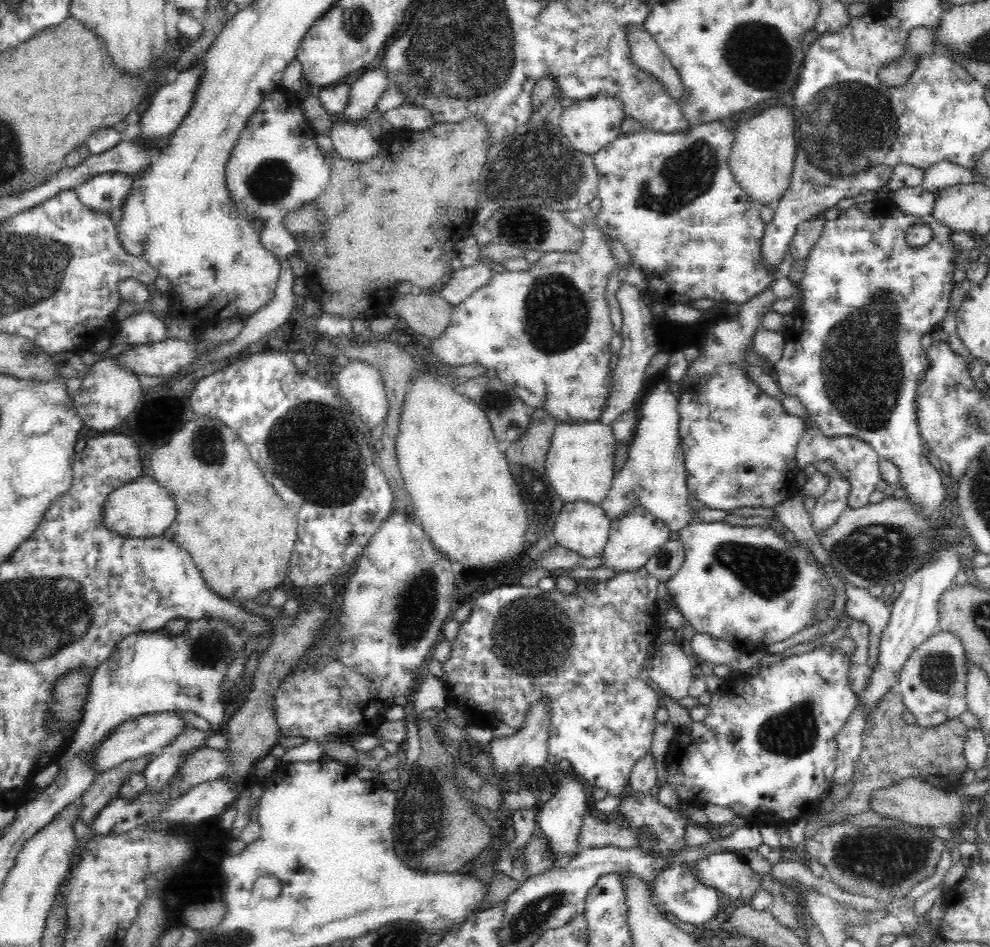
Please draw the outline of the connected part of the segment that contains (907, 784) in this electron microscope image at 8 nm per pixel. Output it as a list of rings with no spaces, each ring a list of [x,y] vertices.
[[[904,778],[889,788],[876,790],[870,798],[871,810],[880,816],[908,823],[914,827],[946,826],[962,817],[964,800],[960,793],[936,790],[930,783],[918,778]]]

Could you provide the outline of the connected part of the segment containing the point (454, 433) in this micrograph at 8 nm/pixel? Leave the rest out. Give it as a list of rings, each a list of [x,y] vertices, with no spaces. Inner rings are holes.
[[[419,373],[411,380],[409,390],[399,420],[399,431],[396,437],[396,457],[399,469],[404,481],[404,486],[411,504],[415,510],[414,517],[423,526],[424,532],[432,541],[433,546],[442,550],[444,554],[452,558],[452,562],[458,560],[460,568],[478,568],[478,570],[502,570],[502,568],[492,568],[492,566],[512,566],[510,562],[516,558],[526,556],[526,550],[530,544],[524,542],[524,532],[527,531],[529,522],[527,519],[527,509],[523,505],[523,497],[520,496],[519,488],[513,479],[505,452],[498,450],[499,440],[495,437],[490,421],[486,413],[476,405],[472,399],[464,396],[462,392],[452,387],[452,383],[446,378],[436,378],[430,373]]]

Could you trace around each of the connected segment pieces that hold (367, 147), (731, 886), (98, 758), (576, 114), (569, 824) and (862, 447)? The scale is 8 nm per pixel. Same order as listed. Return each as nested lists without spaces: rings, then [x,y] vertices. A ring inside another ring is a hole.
[[[336,117],[328,132],[333,148],[342,160],[370,160],[376,152],[380,152],[380,136],[360,125],[360,122],[347,122]]]
[[[726,848],[700,858],[690,867],[696,874],[696,880],[704,886],[716,888],[721,895],[726,894],[726,898],[741,904],[752,899],[762,880],[762,876],[744,864],[740,856]]]
[[[158,712],[155,714],[146,714],[134,720],[128,720],[116,727],[99,747],[95,748],[95,776],[100,772],[106,772],[110,768],[116,768],[128,760],[136,760],[153,754],[158,749],[165,747],[170,741],[178,736],[184,727],[188,727],[188,722],[184,721],[182,712]]]
[[[598,95],[593,99],[572,101],[572,104],[562,111],[558,125],[574,148],[584,155],[594,155],[622,135],[620,128],[624,119],[624,109],[618,99],[608,95]]]
[[[566,777],[559,784],[558,792],[537,813],[537,826],[540,828],[541,836],[547,840],[547,850],[549,854],[553,854],[556,866],[566,864],[579,852],[578,834],[582,828],[582,820],[588,813],[586,811],[588,798],[585,788],[577,779]]]
[[[786,396],[780,400],[788,413],[802,418],[805,423],[805,431],[800,437],[796,452],[797,473],[804,472],[808,464],[815,462],[826,462],[830,460],[834,464],[835,473],[843,474],[843,478],[849,484],[847,504],[850,508],[862,508],[866,506],[870,494],[876,490],[876,484],[880,482],[879,455],[874,451],[870,443],[853,436],[826,437],[816,426],[811,426],[805,412],[804,405],[796,397]]]

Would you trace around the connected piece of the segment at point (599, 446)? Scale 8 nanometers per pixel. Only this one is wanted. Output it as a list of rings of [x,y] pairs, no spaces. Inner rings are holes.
[[[594,422],[557,423],[544,468],[552,490],[563,503],[589,502],[600,505],[613,481],[617,444],[610,425]]]

